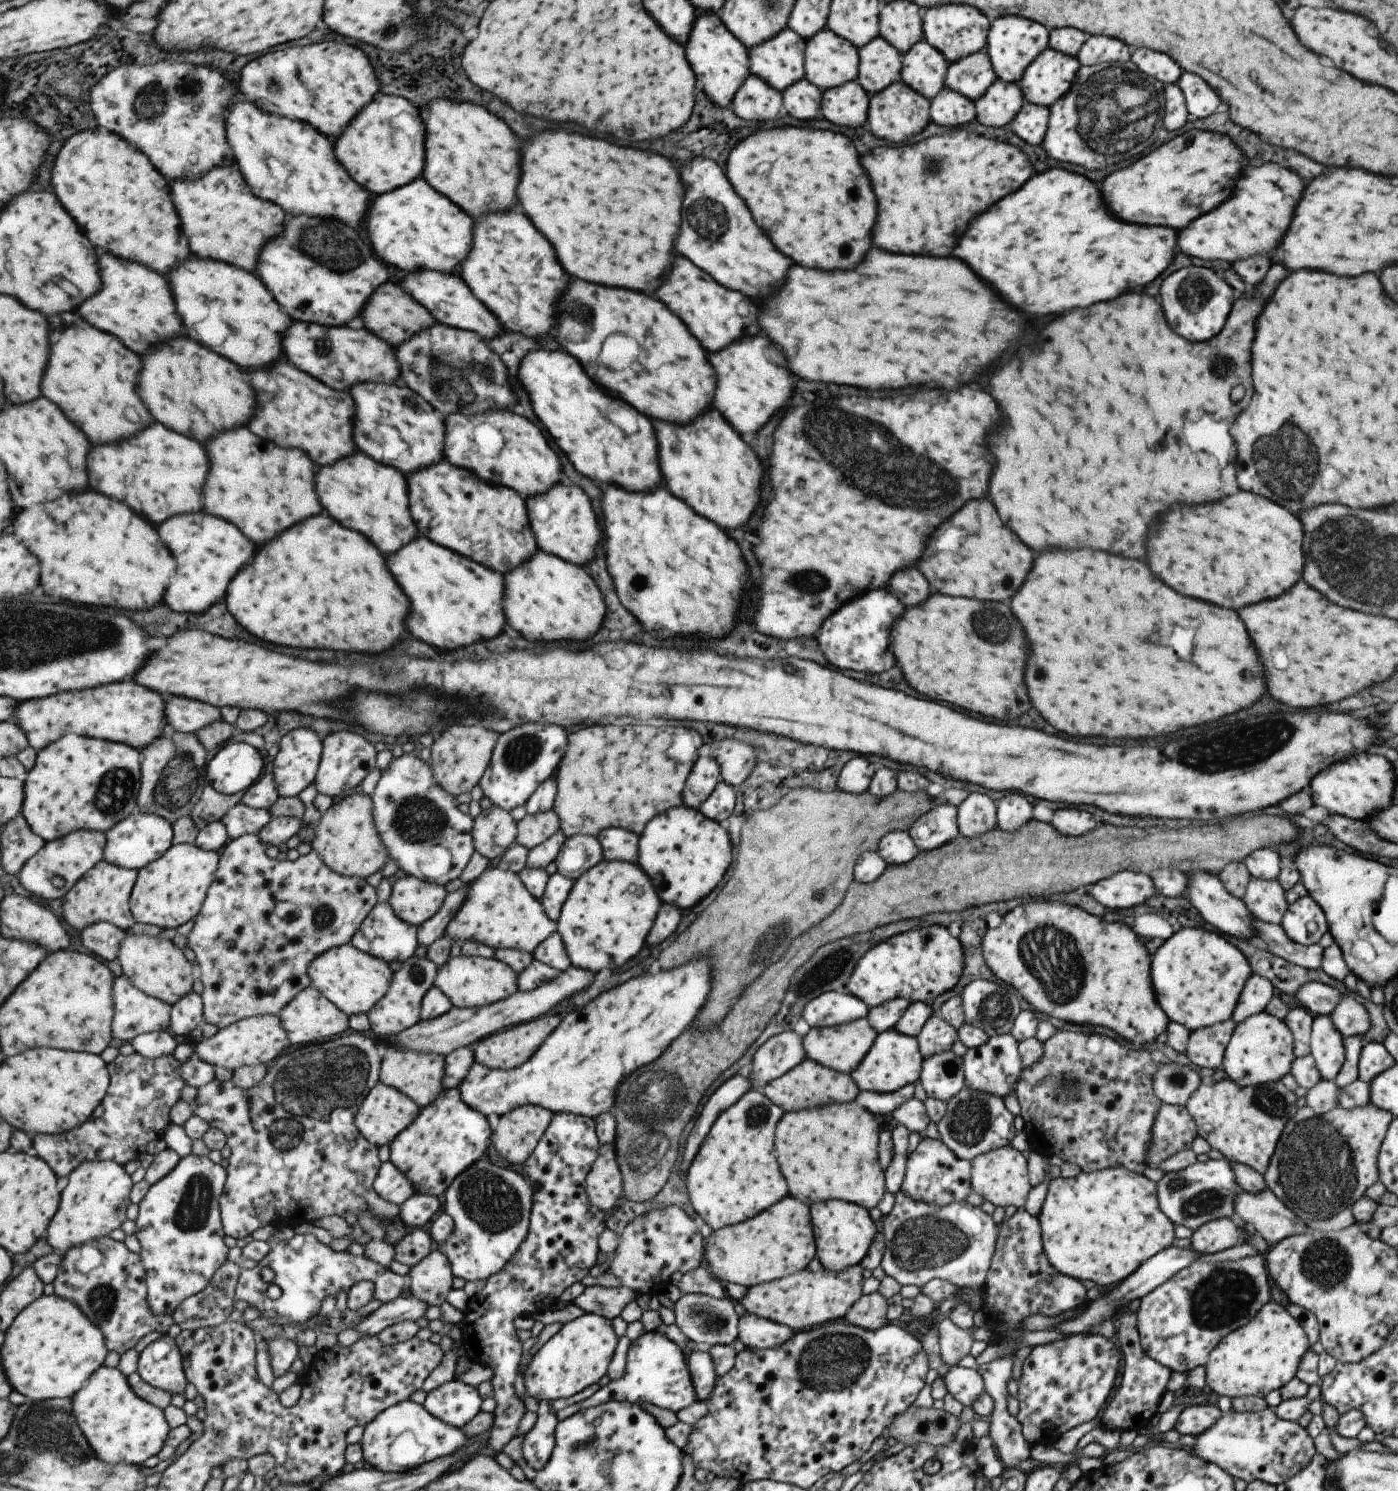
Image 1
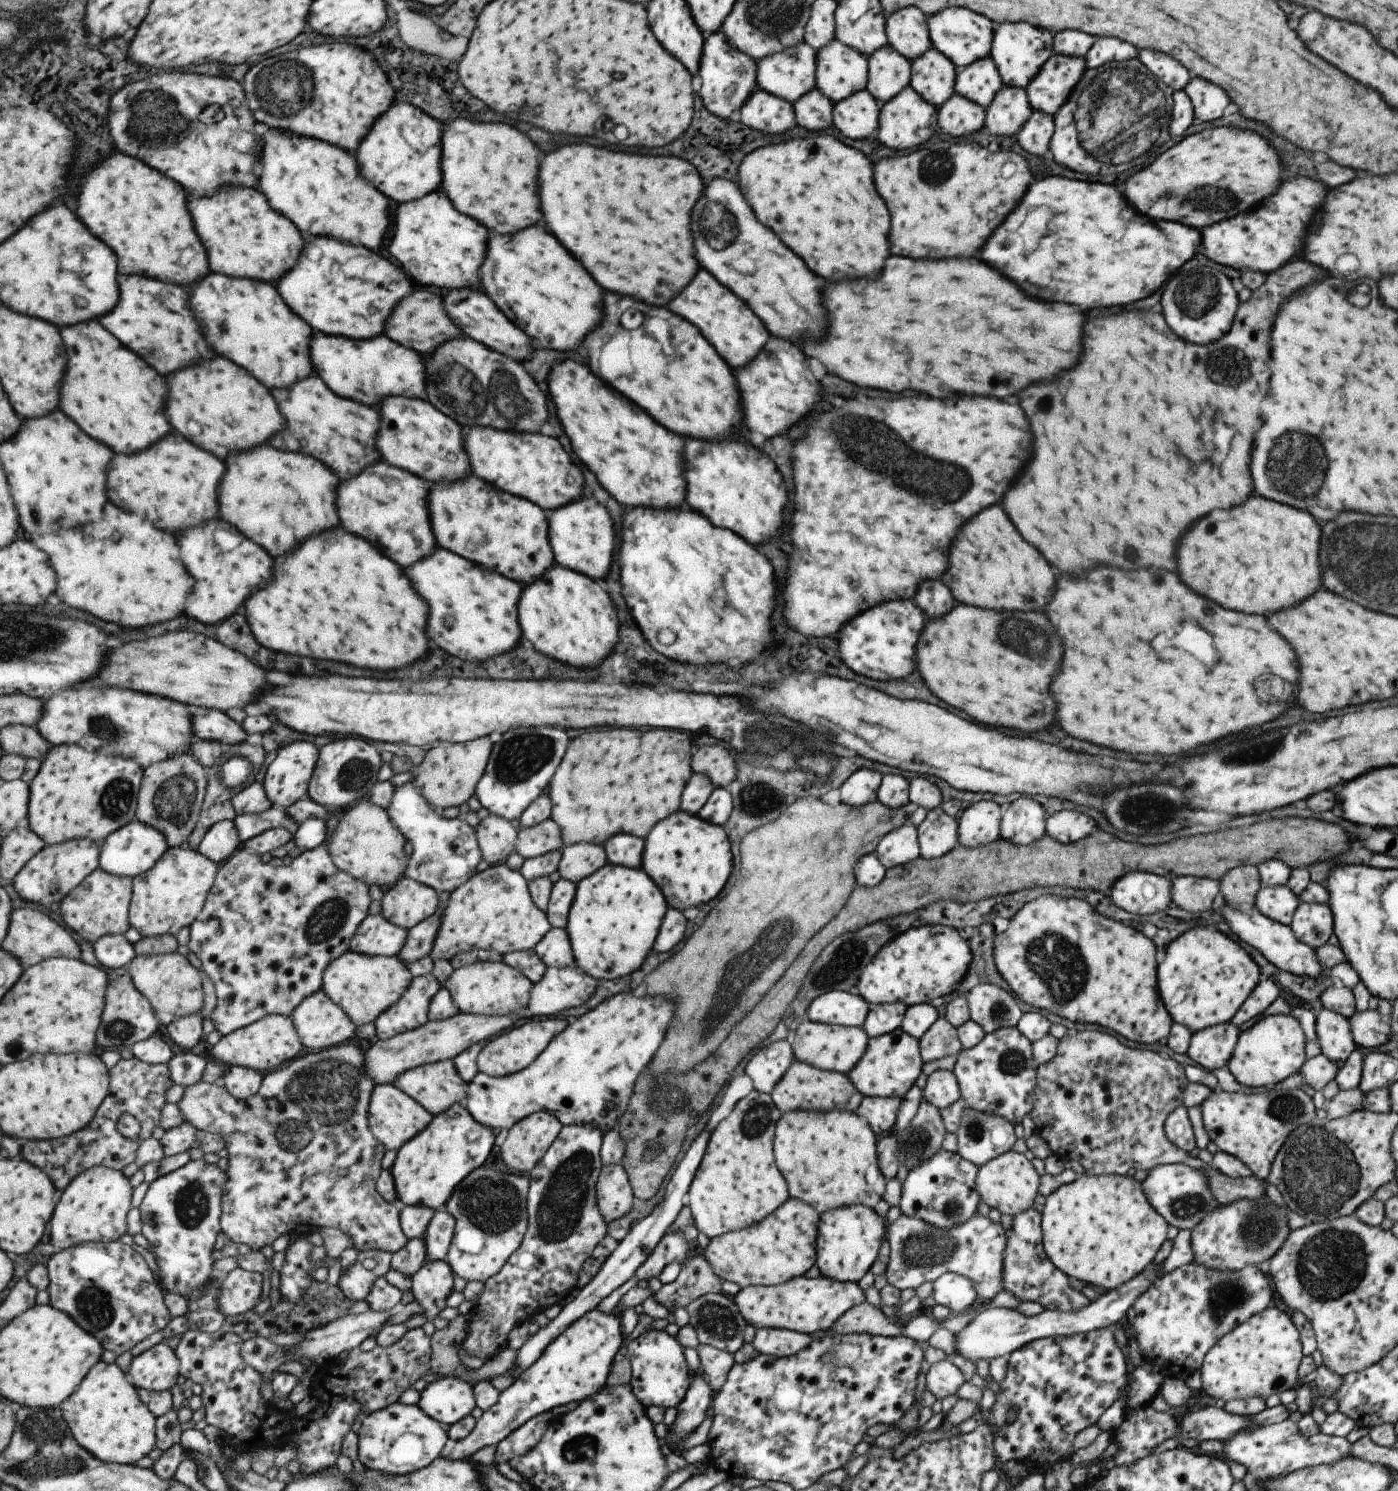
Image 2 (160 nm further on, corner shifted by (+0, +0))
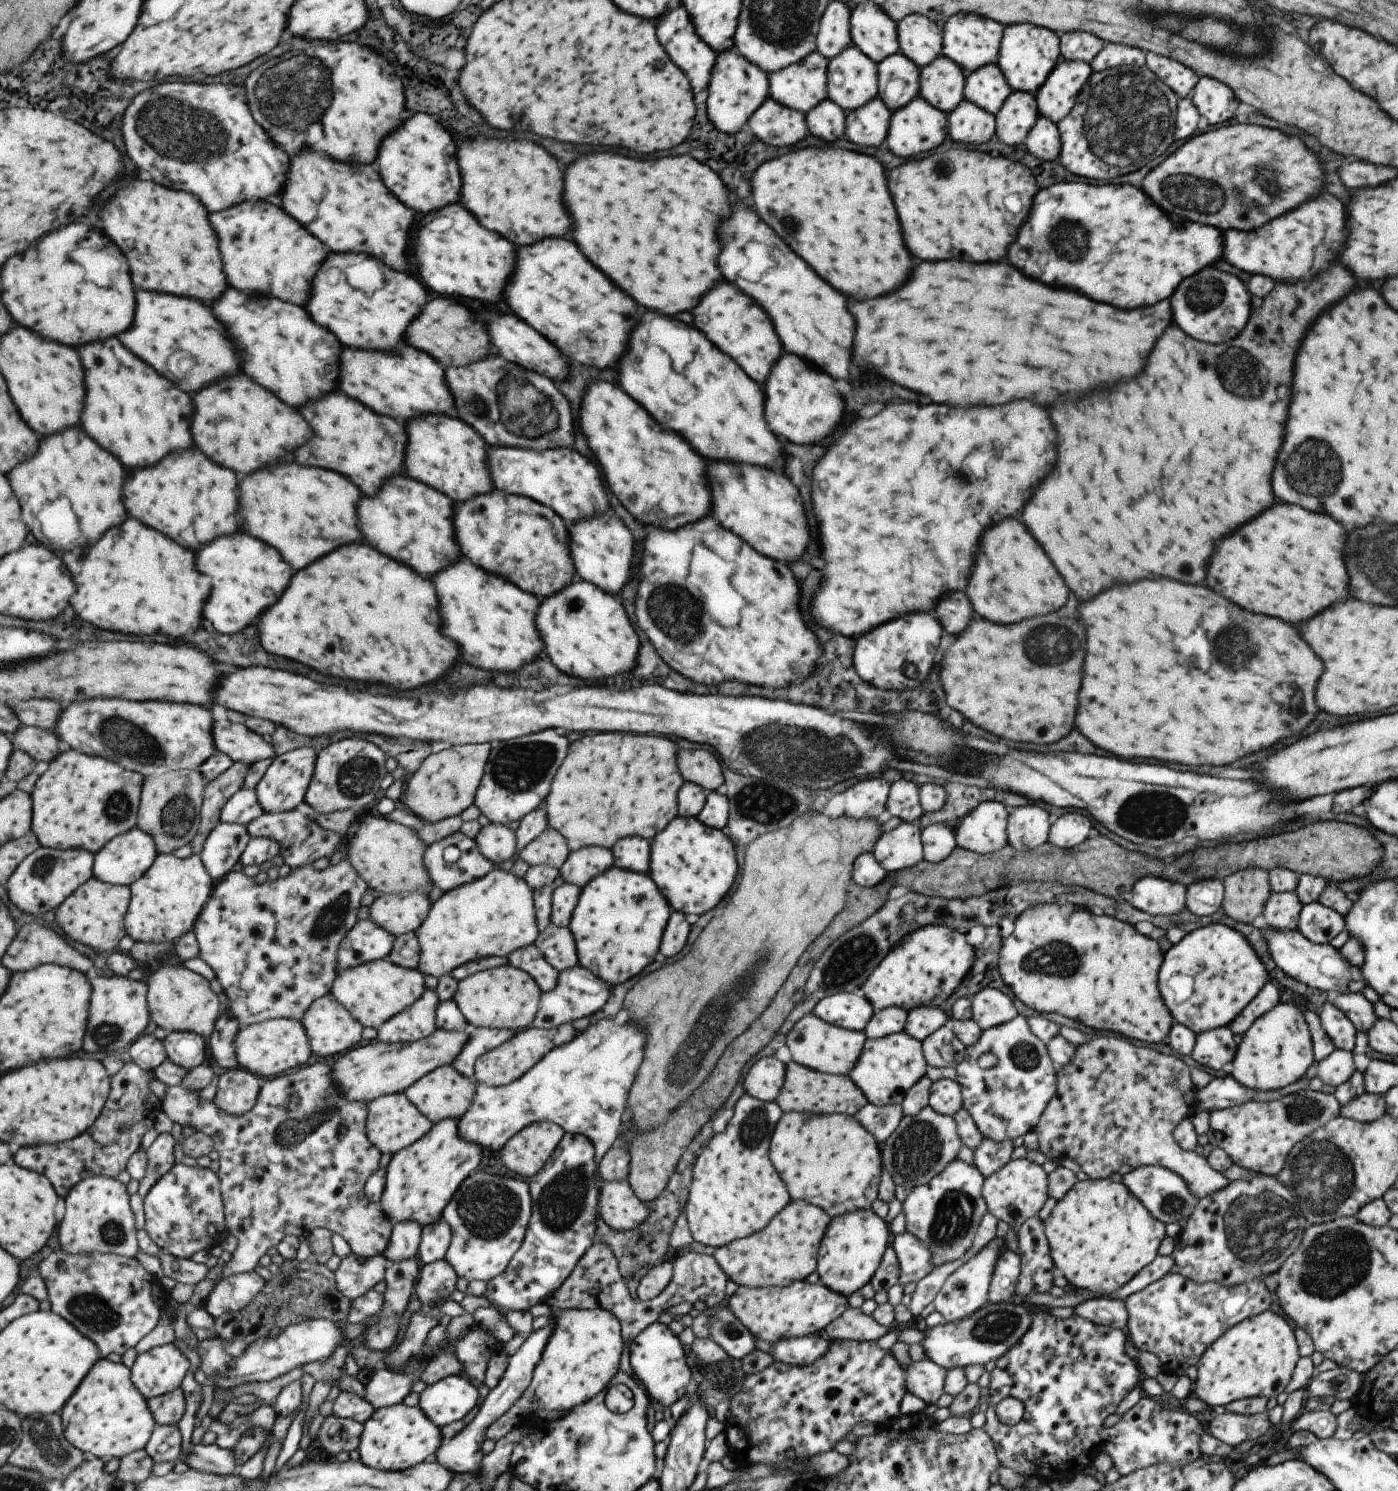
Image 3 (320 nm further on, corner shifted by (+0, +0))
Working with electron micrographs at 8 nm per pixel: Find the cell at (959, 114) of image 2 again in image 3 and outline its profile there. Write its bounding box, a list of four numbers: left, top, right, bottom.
[946,101,994,144]

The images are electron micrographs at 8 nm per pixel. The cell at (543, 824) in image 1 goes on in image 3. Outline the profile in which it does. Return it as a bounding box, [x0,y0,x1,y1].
[518,826,568,870]

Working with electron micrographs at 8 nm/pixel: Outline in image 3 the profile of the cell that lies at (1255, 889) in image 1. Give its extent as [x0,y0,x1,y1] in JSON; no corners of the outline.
[1262,892,1301,931]

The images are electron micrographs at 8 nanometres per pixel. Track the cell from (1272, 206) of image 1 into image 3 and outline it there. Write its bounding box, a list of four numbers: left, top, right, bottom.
[1223,192,1345,283]

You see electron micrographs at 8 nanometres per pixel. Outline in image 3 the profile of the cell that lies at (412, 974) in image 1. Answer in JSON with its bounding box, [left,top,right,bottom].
[377,989,439,1043]

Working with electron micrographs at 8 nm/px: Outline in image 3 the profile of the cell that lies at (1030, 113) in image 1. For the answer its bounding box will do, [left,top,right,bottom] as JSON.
[1023,116,1060,160]

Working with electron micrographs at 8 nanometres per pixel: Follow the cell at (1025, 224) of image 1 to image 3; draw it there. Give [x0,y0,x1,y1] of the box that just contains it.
[1007,182,1223,310]

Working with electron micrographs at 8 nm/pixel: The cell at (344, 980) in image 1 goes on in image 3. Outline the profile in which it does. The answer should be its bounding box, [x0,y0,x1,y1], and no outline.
[332,959,427,1030]

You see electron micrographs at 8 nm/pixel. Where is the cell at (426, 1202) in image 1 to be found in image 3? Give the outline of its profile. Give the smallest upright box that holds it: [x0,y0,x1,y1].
[383,1221,423,1264]

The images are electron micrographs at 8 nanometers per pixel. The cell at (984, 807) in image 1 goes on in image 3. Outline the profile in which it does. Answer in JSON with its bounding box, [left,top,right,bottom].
[952,801,1008,853]

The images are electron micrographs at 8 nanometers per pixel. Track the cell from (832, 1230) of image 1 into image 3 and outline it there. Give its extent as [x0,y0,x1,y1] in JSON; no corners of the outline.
[816,1208,887,1298]

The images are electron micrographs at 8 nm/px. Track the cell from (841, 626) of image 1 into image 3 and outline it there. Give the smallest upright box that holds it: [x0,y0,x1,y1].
[853,614,941,690]

